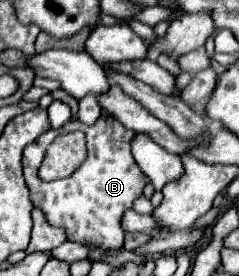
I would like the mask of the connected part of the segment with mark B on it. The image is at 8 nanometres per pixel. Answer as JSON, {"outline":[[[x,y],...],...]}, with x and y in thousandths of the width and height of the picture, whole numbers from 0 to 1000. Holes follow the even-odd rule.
{"outline":[[[418,428],[393,457],[360,457],[343,442],[285,442],[251,471],[184,478],[151,514],[134,514],[100,543],[92,601],[134,732],[151,754],[184,761],[209,812],[259,819],[276,833],[285,870],[343,877],[360,891],[402,884],[427,906],[510,891],[519,877],[519,833],[502,819],[510,775],[527,754],[552,754],[552,732],[594,703],[594,681],[619,659],[619,645],[603,645],[603,630],[586,623],[544,558],[552,493],[561,486],[536,478],[477,428]],[[310,471],[343,471],[360,486],[360,529],[368,529],[360,587],[293,645],[218,652],[218,659],[167,652],[159,609],[184,580],[209,514],[251,478],[310,478]]]}

